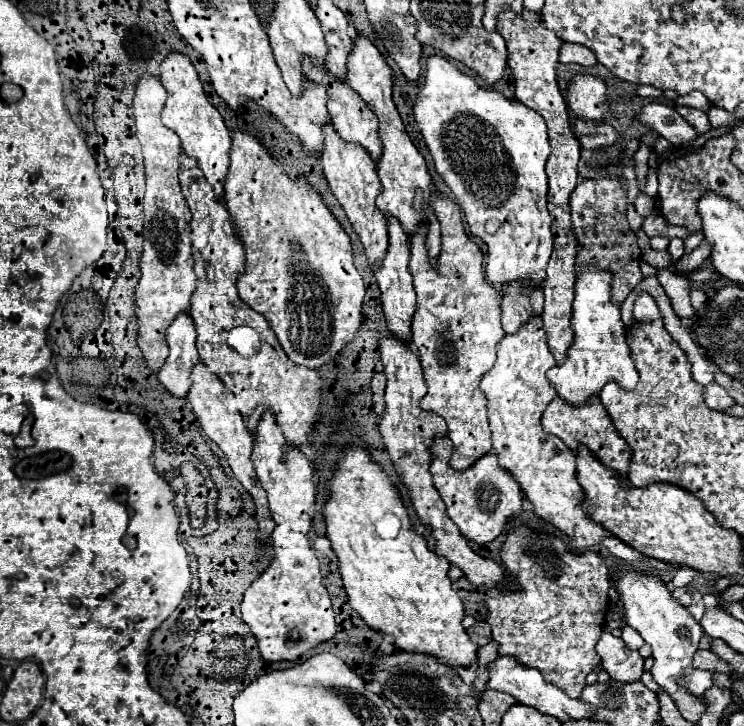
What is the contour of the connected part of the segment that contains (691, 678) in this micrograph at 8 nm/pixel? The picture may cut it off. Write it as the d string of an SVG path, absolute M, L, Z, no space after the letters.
M692 669L688 673L688 679L684 679L684 687L688 687L690 695L702 695L708 687L712 687L712 673Z

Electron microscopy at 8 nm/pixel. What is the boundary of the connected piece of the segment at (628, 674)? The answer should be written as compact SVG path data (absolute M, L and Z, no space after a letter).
M602 631L596 643L596 651L602 659L602 667L608 671L612 679L622 683L640 679L644 671L644 659L638 651L628 649L620 637L612 635L610 631Z

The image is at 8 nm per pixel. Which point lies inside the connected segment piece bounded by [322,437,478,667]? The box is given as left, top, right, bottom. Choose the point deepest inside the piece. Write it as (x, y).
(399, 586)

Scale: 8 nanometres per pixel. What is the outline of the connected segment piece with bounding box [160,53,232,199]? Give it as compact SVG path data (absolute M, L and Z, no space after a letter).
M170 53L168 57L164 57L160 67L162 67L160 81L168 93L166 105L162 109L162 123L166 127L170 127L172 131L176 131L176 135L182 141L182 149L188 155L198 159L200 169L204 171L210 185L214 187L216 195L222 199L224 177L226 177L226 171L230 165L230 159L228 159L228 151L232 145L230 131L228 131L222 115L218 113L218 109L208 101L204 87L202 87L202 81L200 81L192 61L188 61L186 55Z

